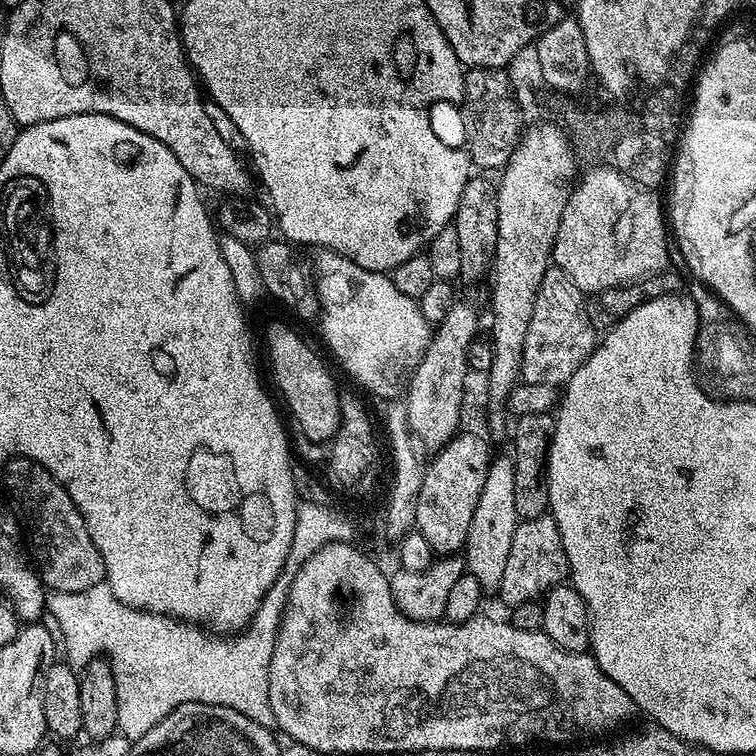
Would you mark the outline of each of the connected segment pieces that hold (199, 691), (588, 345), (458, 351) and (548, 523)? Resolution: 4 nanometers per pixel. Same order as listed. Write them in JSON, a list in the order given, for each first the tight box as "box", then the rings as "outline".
[{"box":[45,581,286,740],"outline":[[[100,581],[87,590],[74,592],[51,592],[45,597],[45,609],[56,620],[60,644],[64,646],[65,661],[72,667],[83,668],[97,656],[105,656],[112,673],[119,678],[117,687],[117,722],[119,731],[124,732],[130,740],[145,736],[166,714],[178,706],[190,702],[230,706],[238,714],[246,714],[264,728],[272,728],[276,719],[270,710],[268,697],[268,667],[270,654],[276,641],[276,631],[280,629],[280,618],[284,615],[286,588],[283,583],[273,584],[264,596],[266,610],[253,613],[247,628],[221,638],[219,635],[204,631],[199,625],[188,621],[176,621],[160,613],[142,611],[126,606],[114,597],[105,581]]]},{"box":[519,267,598,386],"outline":[[[549,267],[536,291],[536,301],[530,318],[530,326],[526,330],[524,349],[520,359],[519,379],[521,381],[563,386],[587,362],[590,353],[596,349],[598,332],[586,318],[585,299],[585,293],[580,292],[578,286],[574,286],[574,282],[570,282],[570,278],[566,278],[559,268]]]},{"box":[402,299,477,454],"outline":[[[457,299],[446,316],[435,325],[432,341],[410,373],[406,384],[408,397],[402,401],[402,407],[408,415],[408,430],[413,441],[423,451],[425,448],[428,454],[439,452],[461,431],[460,403],[464,400],[464,375],[470,372],[468,348],[477,336],[475,306],[468,300]]]},{"box":[498,515,568,606],"outline":[[[552,515],[521,519],[514,530],[514,542],[510,542],[506,570],[502,570],[502,582],[498,589],[501,602],[511,606],[543,597],[548,589],[565,579],[567,566],[568,559],[564,557],[564,547]]]}]

